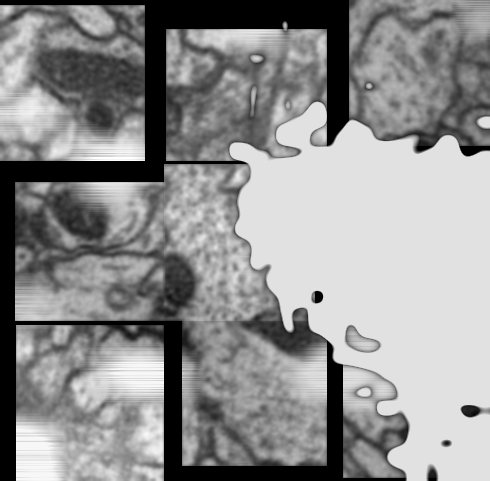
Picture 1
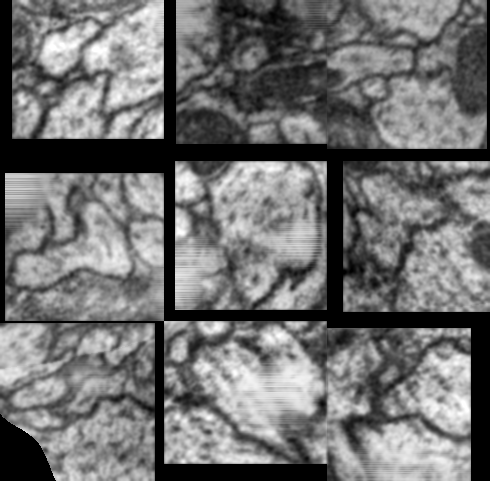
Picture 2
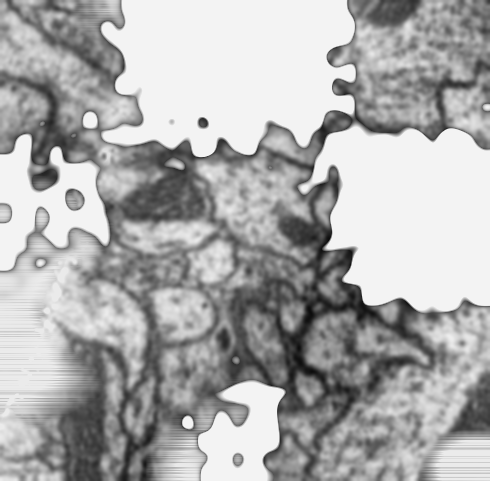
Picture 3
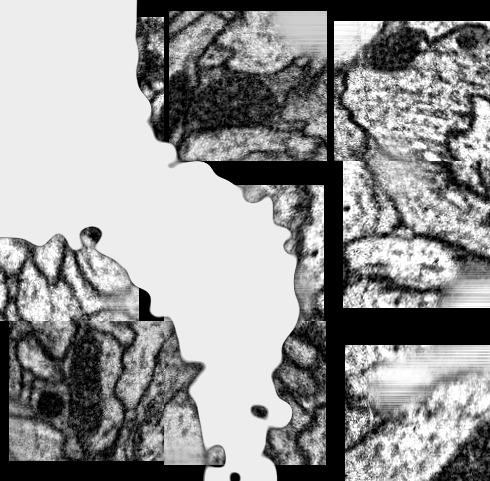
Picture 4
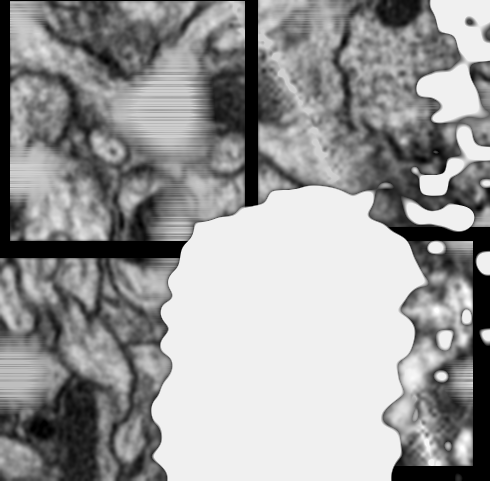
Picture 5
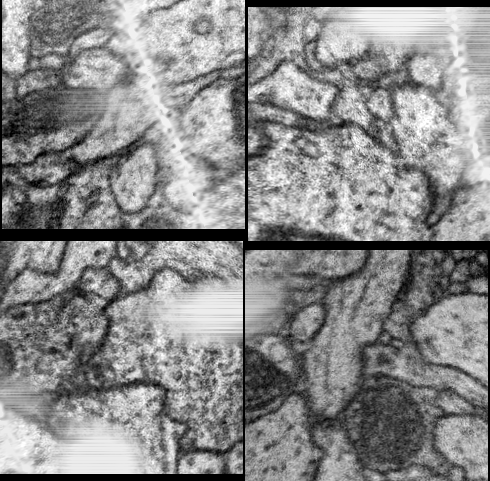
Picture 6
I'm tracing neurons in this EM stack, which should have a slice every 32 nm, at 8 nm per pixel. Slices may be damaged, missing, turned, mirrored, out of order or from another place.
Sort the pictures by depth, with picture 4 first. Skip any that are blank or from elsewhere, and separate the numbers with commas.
4, 2, 1, 5, 3, 6

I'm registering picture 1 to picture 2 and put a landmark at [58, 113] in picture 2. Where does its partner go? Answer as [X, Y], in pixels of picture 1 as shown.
[0, 90]

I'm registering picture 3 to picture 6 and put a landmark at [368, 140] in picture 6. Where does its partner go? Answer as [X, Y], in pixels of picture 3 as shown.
[338, 421]

